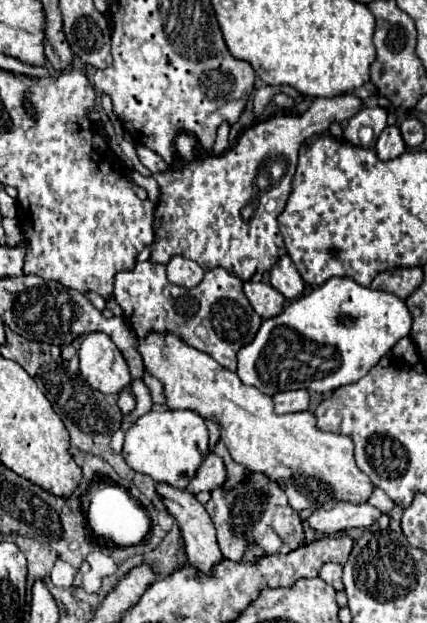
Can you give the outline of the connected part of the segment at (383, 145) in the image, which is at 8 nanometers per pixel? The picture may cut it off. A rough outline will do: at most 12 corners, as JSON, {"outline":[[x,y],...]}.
{"outline":[[387,126],[375,142],[381,160],[407,150],[397,126]]}

